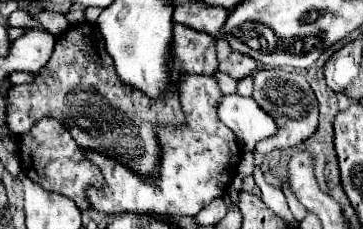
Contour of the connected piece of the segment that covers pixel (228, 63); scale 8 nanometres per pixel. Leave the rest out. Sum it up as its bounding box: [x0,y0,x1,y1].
[215,38,257,80]

